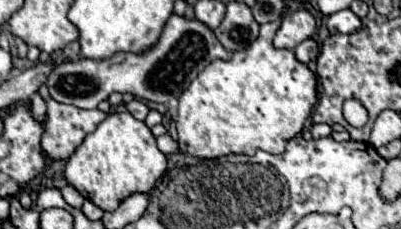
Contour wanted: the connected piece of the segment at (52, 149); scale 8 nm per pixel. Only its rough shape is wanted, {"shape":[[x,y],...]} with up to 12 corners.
{"shape":[[53,101],[41,147],[53,161],[69,159],[85,135],[108,116]]}

